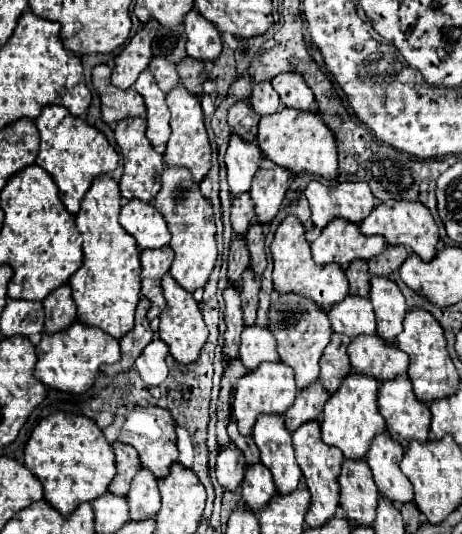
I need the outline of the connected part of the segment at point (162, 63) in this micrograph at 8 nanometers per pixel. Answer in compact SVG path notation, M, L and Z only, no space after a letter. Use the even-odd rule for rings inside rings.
M152 57L148 69L164 93L168 93L170 89L174 89L174 85L180 83L180 77L176 73L176 65L170 63L166 57Z

